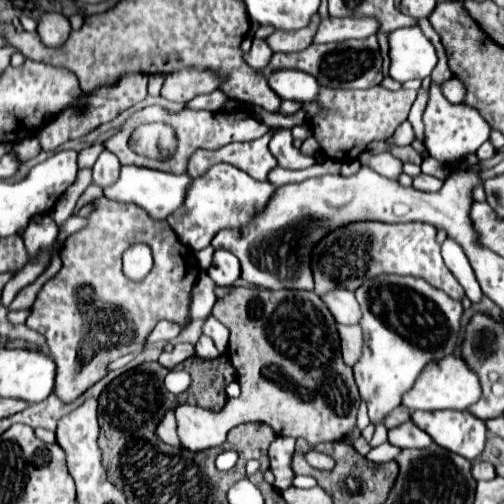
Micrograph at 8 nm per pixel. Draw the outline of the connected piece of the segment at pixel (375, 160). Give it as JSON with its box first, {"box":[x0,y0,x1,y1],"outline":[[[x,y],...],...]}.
{"box":[360,152,402,180],"outline":[[[364,152],[360,156],[360,162],[368,162],[372,170],[376,170],[380,176],[386,176],[390,180],[398,180],[398,176],[402,174],[402,162],[394,158],[390,152],[380,152],[380,154]]]}

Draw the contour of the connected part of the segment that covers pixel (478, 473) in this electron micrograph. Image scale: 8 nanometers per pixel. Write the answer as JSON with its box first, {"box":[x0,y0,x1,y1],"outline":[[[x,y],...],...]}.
{"box":[472,462,496,480],"outline":[[[478,462],[472,466],[472,476],[476,480],[492,480],[496,476],[496,472],[494,472],[494,466],[490,462]]]}

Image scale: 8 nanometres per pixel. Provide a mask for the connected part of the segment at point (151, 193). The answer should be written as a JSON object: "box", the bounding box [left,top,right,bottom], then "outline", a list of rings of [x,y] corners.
{"box":[102,166,190,220],"outline":[[[122,166],[120,176],[114,184],[106,186],[102,192],[106,198],[116,200],[116,202],[132,202],[140,208],[144,208],[152,218],[156,220],[166,220],[180,202],[184,202],[184,190],[188,188],[190,176],[176,176],[168,172],[158,172],[150,168],[140,168],[140,166]]]}

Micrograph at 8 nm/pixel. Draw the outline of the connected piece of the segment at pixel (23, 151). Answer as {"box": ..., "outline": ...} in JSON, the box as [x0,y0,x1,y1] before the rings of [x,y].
{"box":[14,138,42,162],"outline":[[[26,138],[26,140],[18,142],[18,144],[14,144],[14,152],[22,158],[22,162],[34,158],[40,150],[42,150],[42,148],[40,148],[40,144],[38,144],[38,138]]]}

